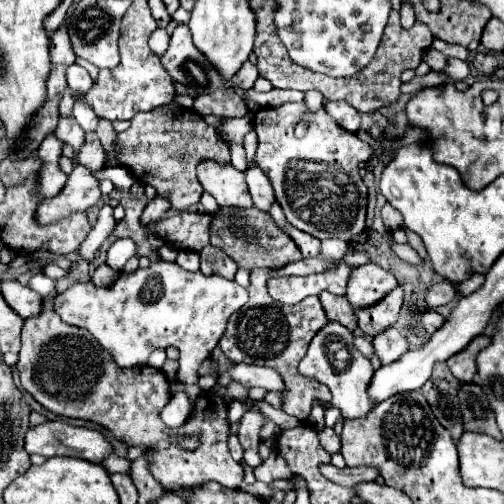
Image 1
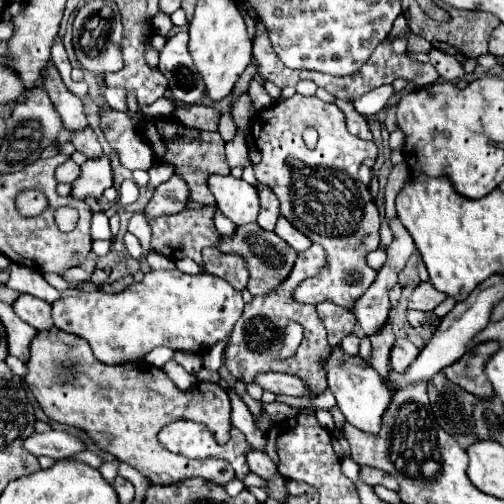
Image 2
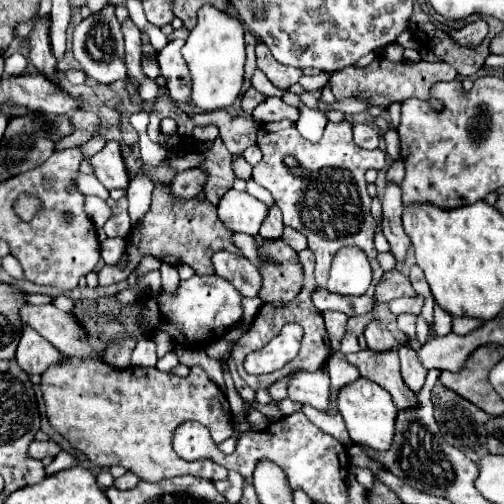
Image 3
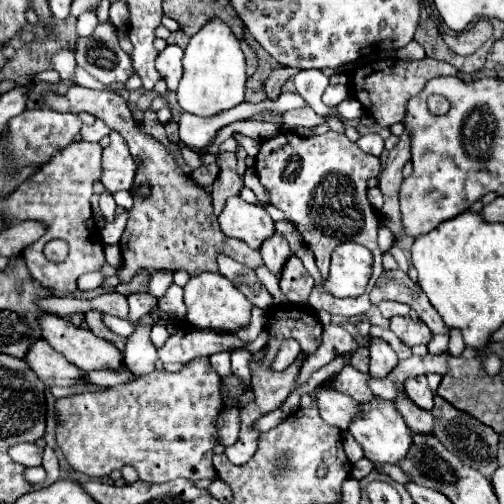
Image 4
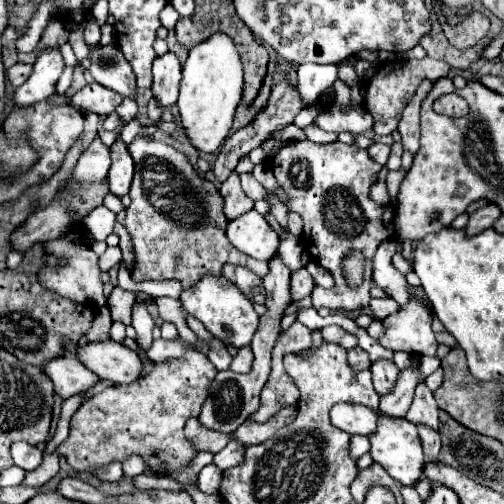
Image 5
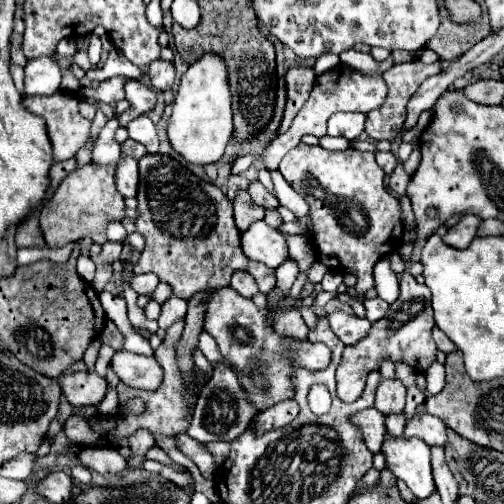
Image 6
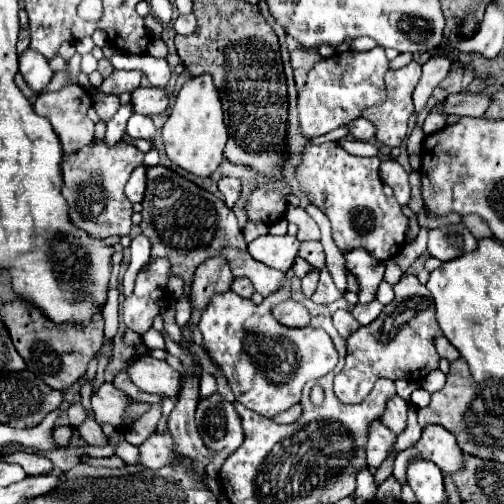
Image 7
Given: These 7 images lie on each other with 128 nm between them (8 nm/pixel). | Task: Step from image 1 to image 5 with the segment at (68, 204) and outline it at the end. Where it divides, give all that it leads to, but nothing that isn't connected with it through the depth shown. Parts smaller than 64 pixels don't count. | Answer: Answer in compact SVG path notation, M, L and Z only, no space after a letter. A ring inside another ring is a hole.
M124 98L122 100L122 104L116 108L116 112L118 112L118 116L120 116L120 120L122 120L122 124L118 126L118 132L136 116L136 112L138 112L138 106L136 106L136 102L132 100L132 98ZM118 140L110 146L110 158L112 158L112 166L108 172L108 186L110 192L116 196L124 196L128 194L130 182L132 182L132 174L134 174L134 162L130 152L126 150L126 144Z

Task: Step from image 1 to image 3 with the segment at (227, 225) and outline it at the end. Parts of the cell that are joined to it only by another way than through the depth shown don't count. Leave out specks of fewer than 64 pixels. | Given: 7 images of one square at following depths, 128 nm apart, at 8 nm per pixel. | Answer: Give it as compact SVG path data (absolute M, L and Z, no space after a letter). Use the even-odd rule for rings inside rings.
M254 236L260 256L262 288L258 298L264 302L290 302L302 284L298 254L284 240Z

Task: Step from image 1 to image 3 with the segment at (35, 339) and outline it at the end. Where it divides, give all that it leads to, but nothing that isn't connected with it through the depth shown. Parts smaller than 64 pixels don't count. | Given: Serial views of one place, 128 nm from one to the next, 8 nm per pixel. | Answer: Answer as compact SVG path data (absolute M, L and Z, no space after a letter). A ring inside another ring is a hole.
M60 354L60 362L50 366L42 374L40 390L44 396L48 422L64 438L68 438L74 448L84 452L98 466L120 464L126 470L134 472L140 480L146 480L146 482L160 482L160 480L172 478L172 476L186 476L186 474L200 476L200 478L206 478L212 482L228 478L228 470L224 466L220 466L212 460L186 462L172 450L172 444L170 444L172 430L176 428L176 424L182 424L184 420L196 420L196 422L204 424L210 430L212 440L216 444L224 442L234 432L232 412L230 412L230 404L228 404L224 392L198 366L188 376L180 378L176 374L160 372L158 368L130 366L130 368L120 370L120 368L114 368L114 366L102 362L102 360Z

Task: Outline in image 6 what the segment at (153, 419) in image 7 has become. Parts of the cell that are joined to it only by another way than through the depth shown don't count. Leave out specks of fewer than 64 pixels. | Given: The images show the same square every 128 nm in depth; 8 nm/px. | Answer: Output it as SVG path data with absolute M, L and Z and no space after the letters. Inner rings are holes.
M140 430L140 432L132 434L132 436L128 438L128 442L130 442L130 458L128 458L128 466L140 468L140 466L144 464L144 460L146 460L146 452L156 444L156 440L154 440L154 436L152 436L150 432Z

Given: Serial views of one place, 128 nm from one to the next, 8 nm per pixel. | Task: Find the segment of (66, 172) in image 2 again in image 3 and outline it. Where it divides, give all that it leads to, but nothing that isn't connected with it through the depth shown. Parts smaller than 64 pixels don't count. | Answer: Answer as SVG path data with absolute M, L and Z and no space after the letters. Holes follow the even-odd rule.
M78 172L78 176L76 176L78 180L78 190L82 192L82 194L94 194L94 196L102 196L102 200L106 200L108 198L108 190L92 176L92 174L82 174L82 172Z

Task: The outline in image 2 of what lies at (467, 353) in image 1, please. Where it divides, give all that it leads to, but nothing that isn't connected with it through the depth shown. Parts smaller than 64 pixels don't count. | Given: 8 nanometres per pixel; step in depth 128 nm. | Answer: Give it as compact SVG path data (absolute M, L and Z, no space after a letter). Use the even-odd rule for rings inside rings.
M480 342L476 348L472 348L468 354L464 354L460 360L444 368L444 374L448 380L460 384L464 390L472 392L476 398L480 396L492 396L492 386L484 374L486 360L500 348L498 342Z

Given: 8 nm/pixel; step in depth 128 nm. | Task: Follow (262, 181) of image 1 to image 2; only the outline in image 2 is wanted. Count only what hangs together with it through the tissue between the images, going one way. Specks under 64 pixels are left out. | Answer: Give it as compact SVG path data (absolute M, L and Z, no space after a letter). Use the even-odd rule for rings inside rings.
M258 182L256 184L256 190L258 190L258 196L260 196L260 214L258 214L258 224L264 228L264 230L274 230L274 224L280 216L280 208L278 208L278 200L276 200L276 194L272 192L270 186Z

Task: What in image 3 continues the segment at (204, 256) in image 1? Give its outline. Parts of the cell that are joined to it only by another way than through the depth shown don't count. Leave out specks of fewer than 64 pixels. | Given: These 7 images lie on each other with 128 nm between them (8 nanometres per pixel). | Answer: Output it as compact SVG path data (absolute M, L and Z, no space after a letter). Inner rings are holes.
M216 252L212 256L214 270L220 278L234 284L234 288L242 296L258 296L258 290L262 286L262 278L256 270L256 266L240 254L234 252Z

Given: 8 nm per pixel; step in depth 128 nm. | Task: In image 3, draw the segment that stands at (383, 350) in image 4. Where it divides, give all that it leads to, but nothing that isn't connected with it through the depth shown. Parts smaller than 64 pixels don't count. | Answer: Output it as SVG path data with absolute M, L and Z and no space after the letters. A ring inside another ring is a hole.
M368 322L368 326L364 328L364 336L368 342L370 350L388 350L388 348L398 348L400 344L394 340L394 336L390 334L390 330L382 324L382 322Z

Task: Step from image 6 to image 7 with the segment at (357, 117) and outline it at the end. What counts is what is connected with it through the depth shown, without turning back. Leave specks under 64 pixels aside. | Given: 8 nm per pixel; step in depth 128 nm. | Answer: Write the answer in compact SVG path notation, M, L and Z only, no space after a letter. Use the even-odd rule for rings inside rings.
M364 118L350 120L350 122L346 124L346 128L348 128L348 134L350 134L352 138L356 138L356 140L372 140L372 138L374 138L374 128L372 128L372 124L368 124L368 120L364 120Z

